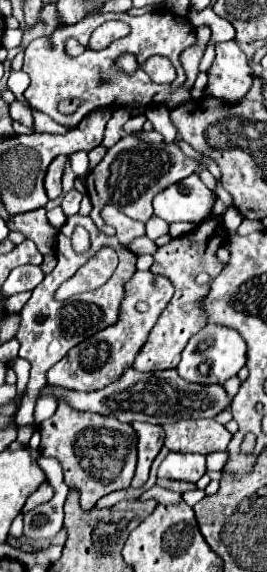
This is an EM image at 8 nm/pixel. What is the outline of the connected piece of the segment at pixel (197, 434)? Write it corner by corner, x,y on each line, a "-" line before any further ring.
213,418
165,424
165,434
165,446
171,452
223,452
231,440
231,432

